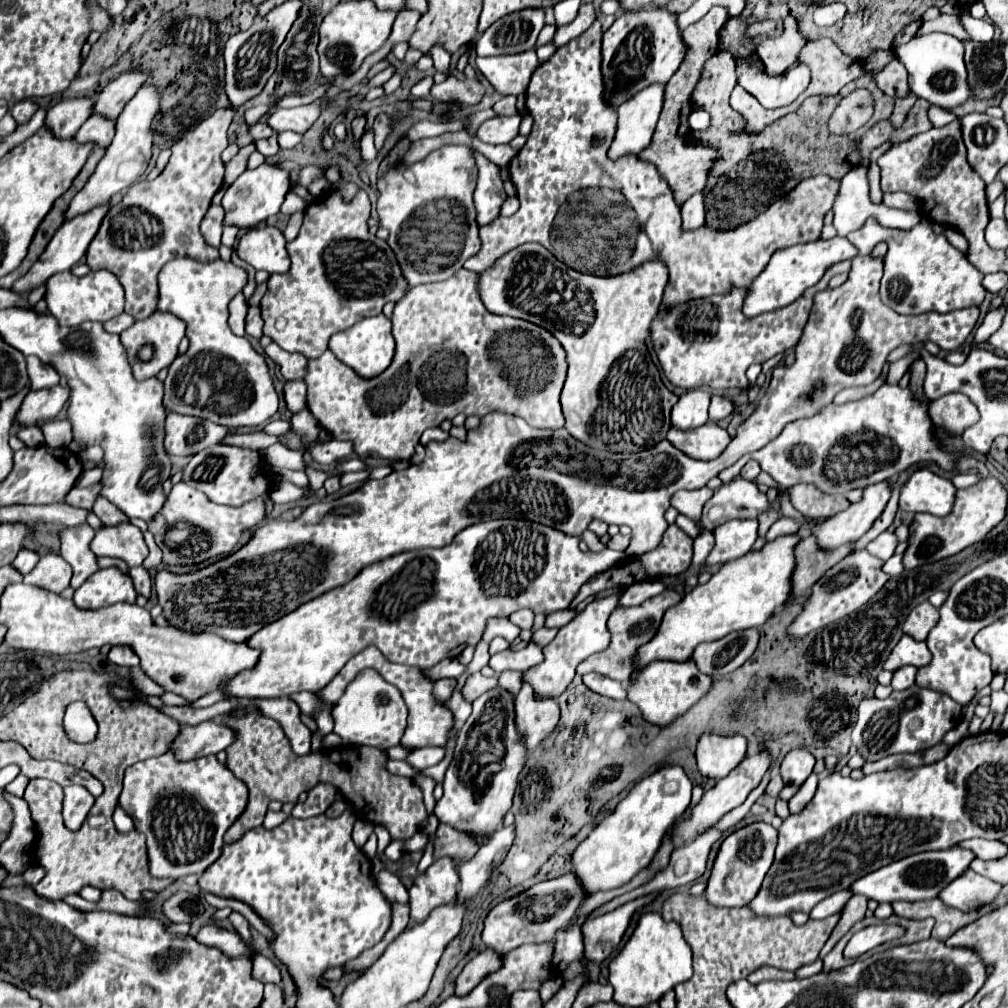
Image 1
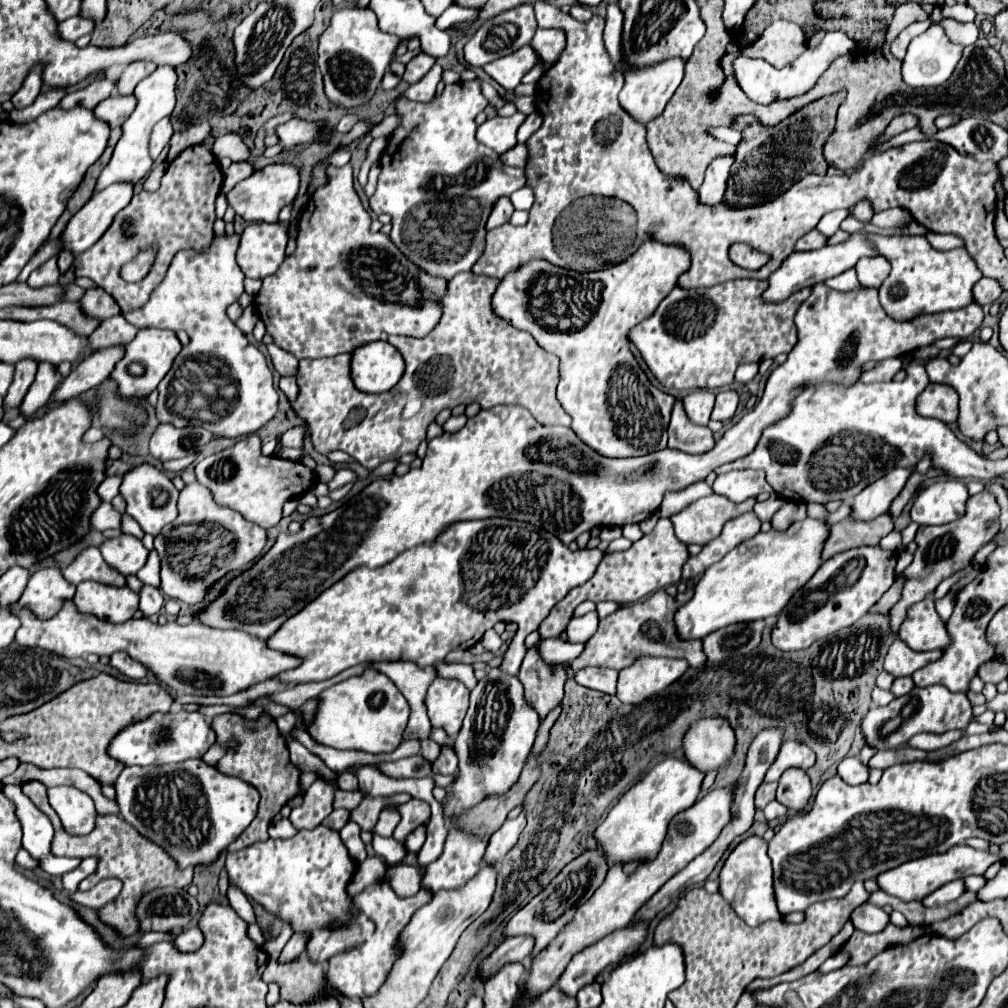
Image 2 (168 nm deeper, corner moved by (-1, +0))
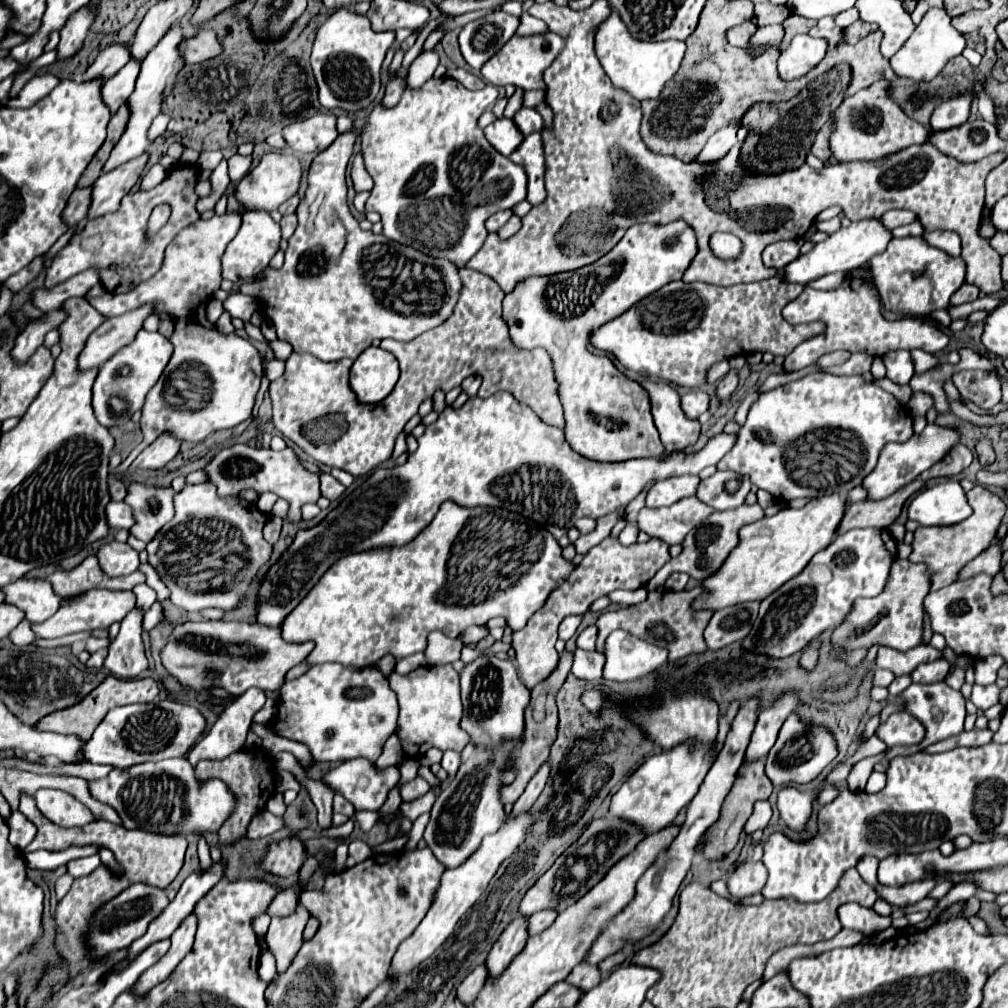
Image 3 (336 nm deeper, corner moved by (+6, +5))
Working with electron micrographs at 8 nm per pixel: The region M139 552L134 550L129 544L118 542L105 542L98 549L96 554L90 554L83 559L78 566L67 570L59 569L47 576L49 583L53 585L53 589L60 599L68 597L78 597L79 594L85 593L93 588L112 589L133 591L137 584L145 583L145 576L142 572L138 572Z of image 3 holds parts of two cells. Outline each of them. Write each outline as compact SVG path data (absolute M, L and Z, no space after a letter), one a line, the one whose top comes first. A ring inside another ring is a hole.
M116 539L102 544L96 555L103 572L110 577L128 576L140 566L139 552Z
M90 554L78 566L67 570L59 569L47 576L49 583L60 599L78 597L93 588L133 591L137 584L145 583L142 572L135 571L128 576L110 577L103 572L96 554Z

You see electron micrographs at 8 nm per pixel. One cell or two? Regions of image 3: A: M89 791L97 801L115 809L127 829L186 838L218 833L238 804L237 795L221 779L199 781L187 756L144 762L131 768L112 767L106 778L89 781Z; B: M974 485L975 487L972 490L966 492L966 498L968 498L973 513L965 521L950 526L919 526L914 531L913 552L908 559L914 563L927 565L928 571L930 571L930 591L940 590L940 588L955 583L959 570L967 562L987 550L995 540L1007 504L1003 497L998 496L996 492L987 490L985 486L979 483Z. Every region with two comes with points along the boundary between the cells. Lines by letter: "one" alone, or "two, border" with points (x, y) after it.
A: one
B: one

